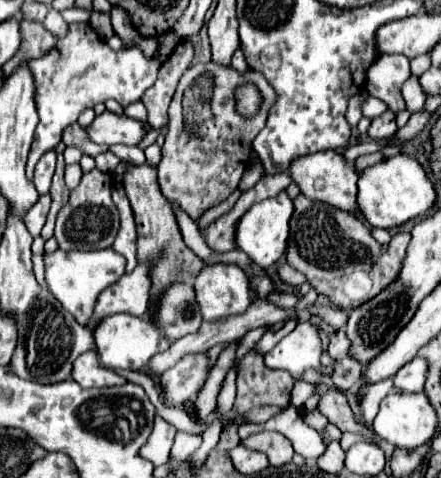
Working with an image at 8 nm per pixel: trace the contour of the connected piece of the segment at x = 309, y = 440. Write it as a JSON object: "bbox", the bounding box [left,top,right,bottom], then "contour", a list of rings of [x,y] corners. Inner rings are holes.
{"bbox":[239,404,325,462],"contour":[[[292,404],[287,406],[285,410],[281,410],[273,418],[269,418],[267,422],[263,422],[263,424],[255,424],[255,422],[241,424],[239,426],[239,438],[245,440],[251,434],[263,432],[263,430],[275,430],[275,432],[285,434],[291,440],[295,452],[301,454],[307,462],[319,460],[319,456],[325,450],[323,438],[311,426],[305,424],[302,413]]]}

